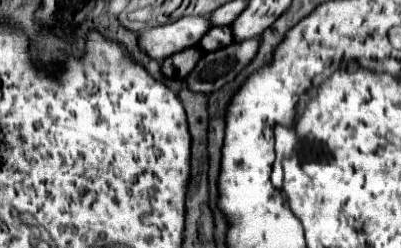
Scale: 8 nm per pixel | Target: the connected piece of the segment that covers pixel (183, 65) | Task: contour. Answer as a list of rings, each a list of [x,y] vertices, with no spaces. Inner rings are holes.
[[[194,45],[188,49],[182,49],[170,57],[166,57],[162,61],[162,73],[166,77],[174,77],[174,79],[184,79],[188,75],[188,71],[192,71],[196,67],[196,63],[200,61],[200,57],[204,55],[204,51]]]

